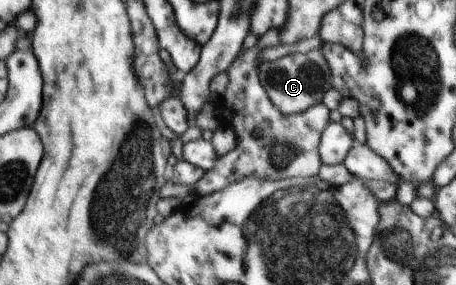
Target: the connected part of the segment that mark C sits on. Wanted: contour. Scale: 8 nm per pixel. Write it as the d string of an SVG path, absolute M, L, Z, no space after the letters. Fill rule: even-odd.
M313 49L308 53L287 54L282 58L263 62L258 68L258 77L275 108L285 116L301 114L311 106L321 103L325 92L332 88L330 68L321 49Z

